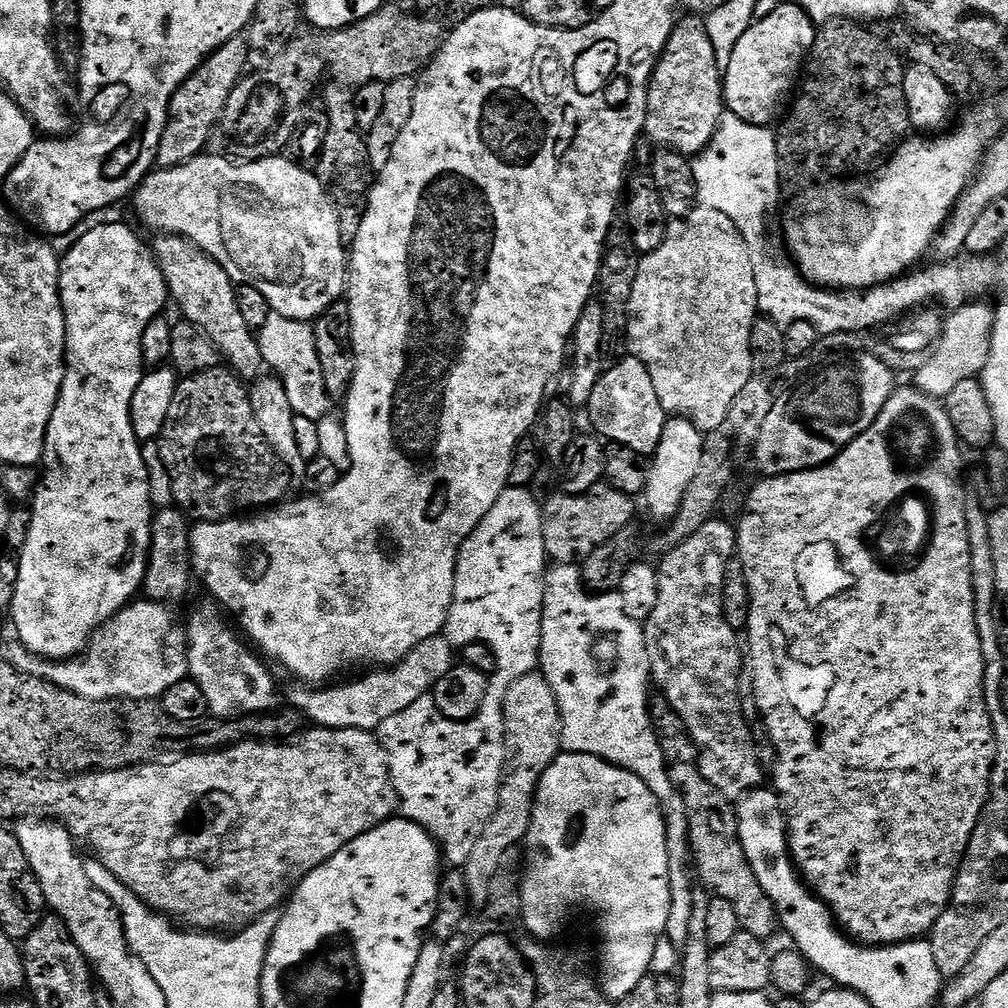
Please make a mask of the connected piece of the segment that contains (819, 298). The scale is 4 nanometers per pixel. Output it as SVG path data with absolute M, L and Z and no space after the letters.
M725 111L724 115L720 117L714 138L710 138L704 151L692 160L696 199L699 207L713 208L726 214L726 218L730 218L730 222L734 222L738 234L742 236L752 255L752 269L756 283L756 307L761 317L770 319L773 323L781 326L796 322L808 322L817 329L821 337L839 332L868 334L883 325L899 320L901 316L921 306L928 306L933 302L952 306L961 299L961 297L959 298L960 268L956 262L936 262L933 268L926 268L915 274L905 274L895 280L889 280L886 284L880 284L877 288L829 290L809 284L800 276L795 267L775 260L768 253L768 207L771 206L772 199L780 192L780 168L782 169L782 161L776 146L776 132L771 127L746 122L730 111Z

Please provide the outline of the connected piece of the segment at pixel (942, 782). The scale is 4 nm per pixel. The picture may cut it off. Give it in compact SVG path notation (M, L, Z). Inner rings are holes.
M900 386L892 393L886 406L882 406L882 414L874 418L870 430L842 448L827 464L805 472L761 479L761 484L754 485L748 496L749 512L738 523L738 563L744 570L750 590L746 656L754 678L756 710L759 719L764 719L764 728L776 747L774 791L780 797L786 813L788 850L804 883L827 906L837 925L861 946L902 944L931 933L952 899L956 871L960 869L966 846L984 813L984 804L988 801L988 782L992 779L998 760L996 731L992 729L988 703L983 696L984 664L978 626L975 625L970 541L967 538L964 500L966 491L960 481L960 451L960 439L956 437L954 426L950 426L943 403L933 396L922 394L914 386ZM909 486L919 486L923 492L932 492L940 524L930 533L932 545L924 561L913 572L887 572L873 566L872 560L864 556L864 548L860 548L860 528L864 528L872 516L882 514L887 504L894 503Z

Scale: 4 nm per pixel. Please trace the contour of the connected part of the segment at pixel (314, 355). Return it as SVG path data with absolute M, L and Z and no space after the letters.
M272 314L266 326L258 329L258 339L265 365L284 381L286 395L296 414L315 421L329 415L330 401L326 382L322 378L322 362L318 362L318 350L314 346L312 324Z

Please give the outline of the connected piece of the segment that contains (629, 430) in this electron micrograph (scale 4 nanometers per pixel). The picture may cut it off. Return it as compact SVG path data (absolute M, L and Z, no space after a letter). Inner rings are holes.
M628 354L625 357L613 368L605 367L601 371L598 386L594 386L594 394L590 394L586 413L592 423L591 431L597 437L603 438L608 444L626 446L642 458L650 458L658 450L658 442L662 442L666 414L662 410L662 402L658 402L650 370L646 370L646 366L638 362L636 356Z

